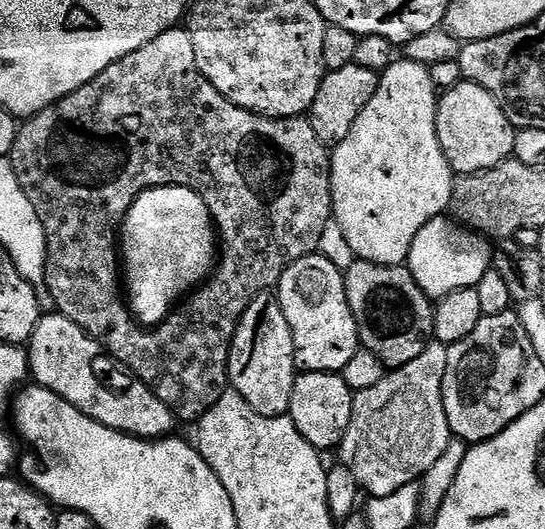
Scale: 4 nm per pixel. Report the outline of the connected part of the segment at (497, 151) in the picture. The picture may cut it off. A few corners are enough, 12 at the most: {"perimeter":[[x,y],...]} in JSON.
{"perimeter":[[463,81],[439,99],[439,142],[456,174],[515,152],[499,98]]}

